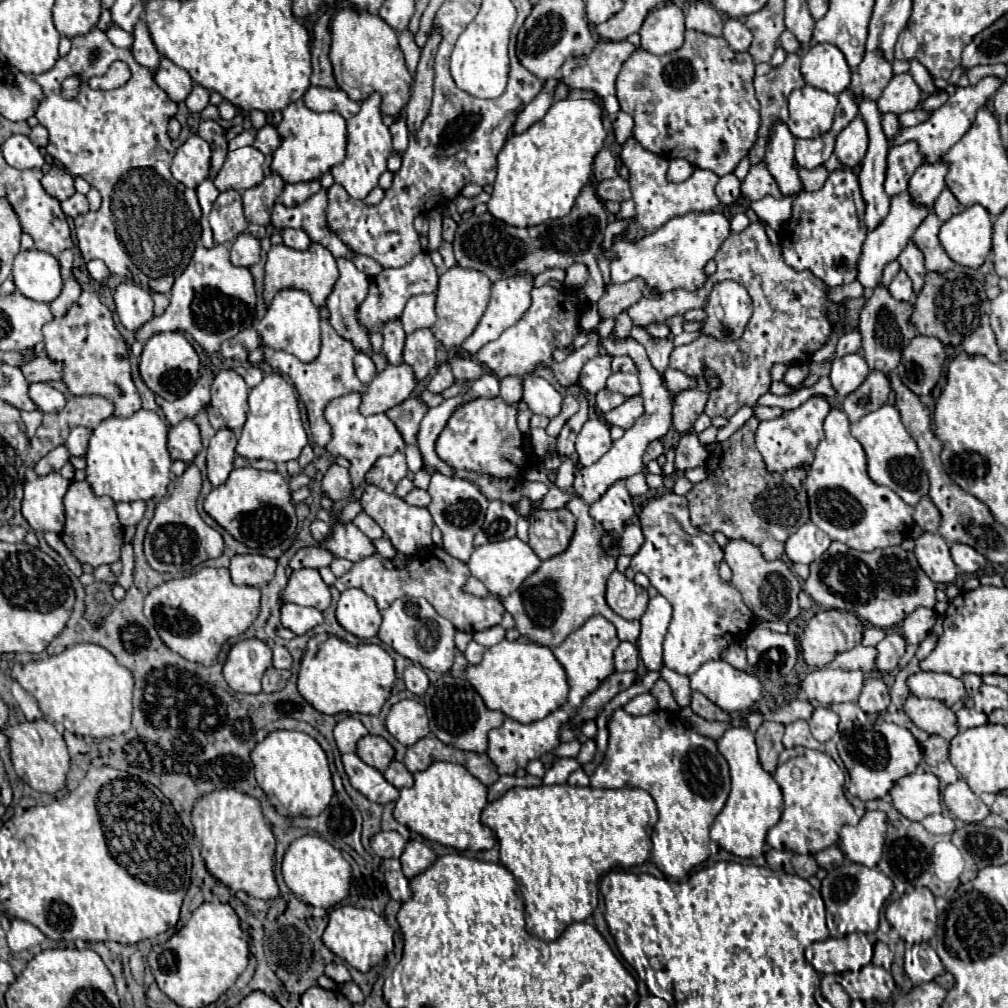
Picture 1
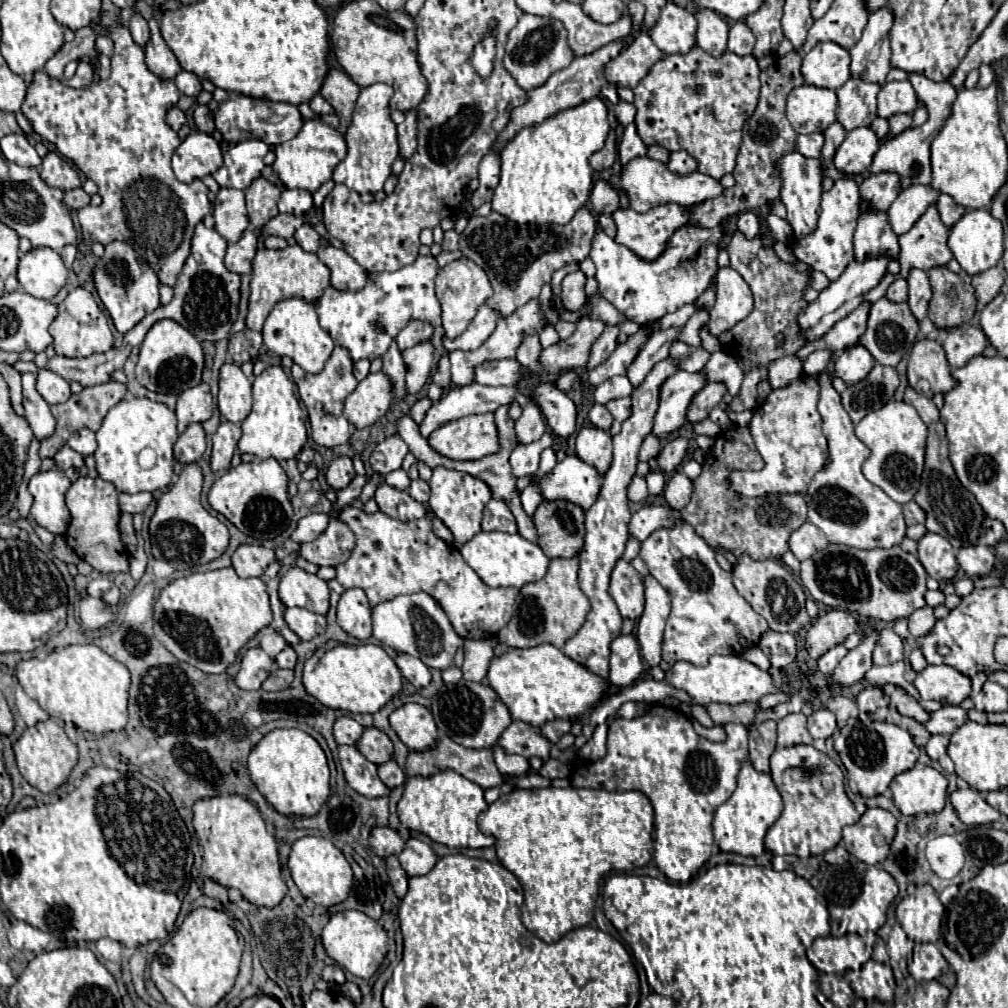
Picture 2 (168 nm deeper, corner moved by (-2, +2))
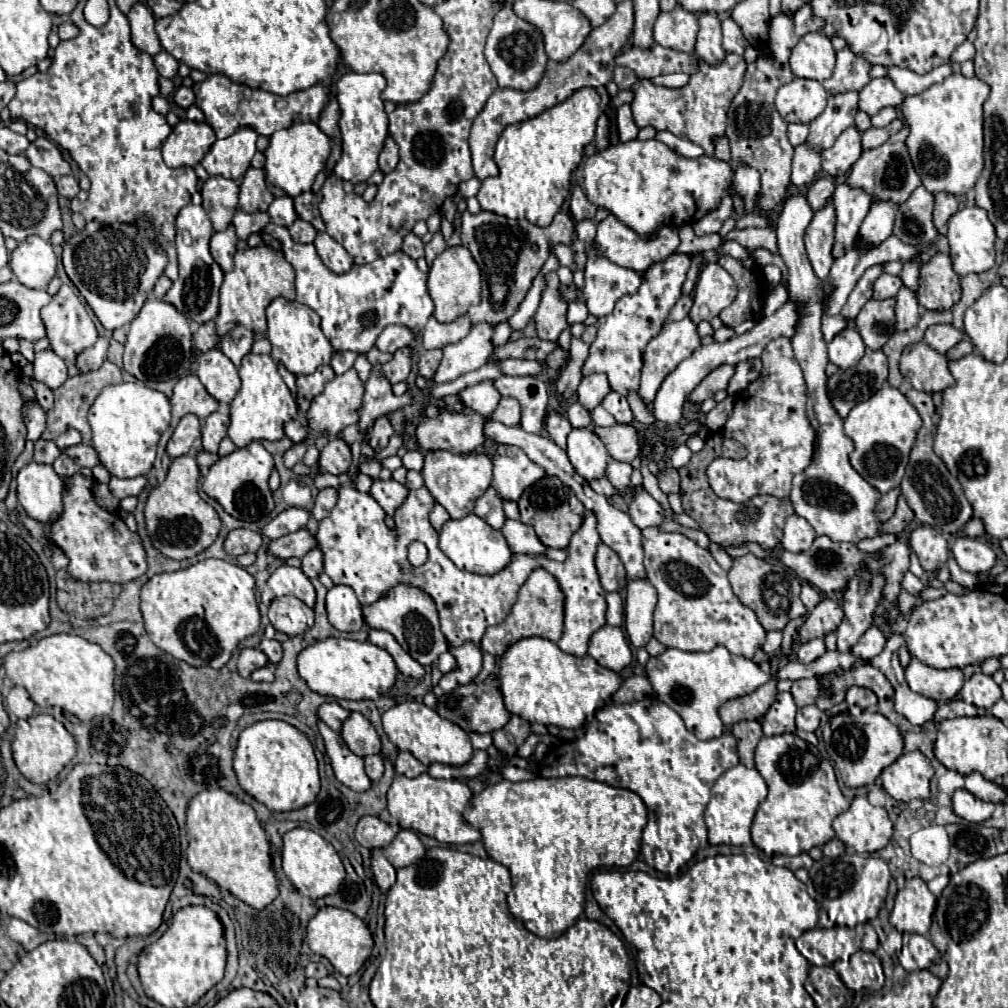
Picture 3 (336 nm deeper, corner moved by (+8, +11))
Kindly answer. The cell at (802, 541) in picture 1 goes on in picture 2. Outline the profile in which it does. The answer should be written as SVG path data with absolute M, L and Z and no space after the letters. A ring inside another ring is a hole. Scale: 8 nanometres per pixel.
M805 522L799 530L795 530L789 538L789 546L791 546L791 552L799 558L799 560L807 560L811 558L815 552L823 550L827 546L827 538L825 534L813 526L811 522Z

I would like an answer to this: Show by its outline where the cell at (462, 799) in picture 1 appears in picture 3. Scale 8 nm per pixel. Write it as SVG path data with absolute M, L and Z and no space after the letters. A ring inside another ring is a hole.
M421 773L413 779L397 775L387 791L387 809L391 816L389 824L395 833L401 829L411 829L435 837L439 843L445 845L475 843L481 839L481 833L463 819L463 811L469 799L469 787L455 779L433 779L427 773Z

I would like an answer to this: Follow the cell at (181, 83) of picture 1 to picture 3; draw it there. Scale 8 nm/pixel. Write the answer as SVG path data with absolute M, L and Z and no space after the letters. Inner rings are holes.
M139 1L133 5L133 9L127 13L129 25L131 25L131 41L137 49L149 53L149 55L157 55L161 51L161 43L157 39L157 33L153 29L155 25L155 17L153 13L141 5Z

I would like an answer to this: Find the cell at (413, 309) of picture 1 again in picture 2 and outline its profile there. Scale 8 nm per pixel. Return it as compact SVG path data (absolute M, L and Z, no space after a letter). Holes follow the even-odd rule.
M411 320L399 334L397 334L397 344L399 344L399 350L405 350L405 348L411 348L423 340L429 340L431 334L433 334L433 326L429 322L423 322L423 320Z

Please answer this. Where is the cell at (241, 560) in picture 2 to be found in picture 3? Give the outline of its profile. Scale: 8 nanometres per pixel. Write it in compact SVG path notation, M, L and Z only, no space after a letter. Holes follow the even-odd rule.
M233 529L225 539L225 551L231 557L237 557L241 553L257 553L259 547L261 547L261 533L249 529Z

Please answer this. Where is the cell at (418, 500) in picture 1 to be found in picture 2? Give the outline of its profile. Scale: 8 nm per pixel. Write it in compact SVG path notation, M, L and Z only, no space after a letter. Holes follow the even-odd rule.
M415 480L415 482L411 482L411 486L409 486L409 494L411 494L411 498L415 498L417 502L427 504L427 500L429 500L429 496L431 496L431 490L429 490L429 484L427 484L427 482Z

